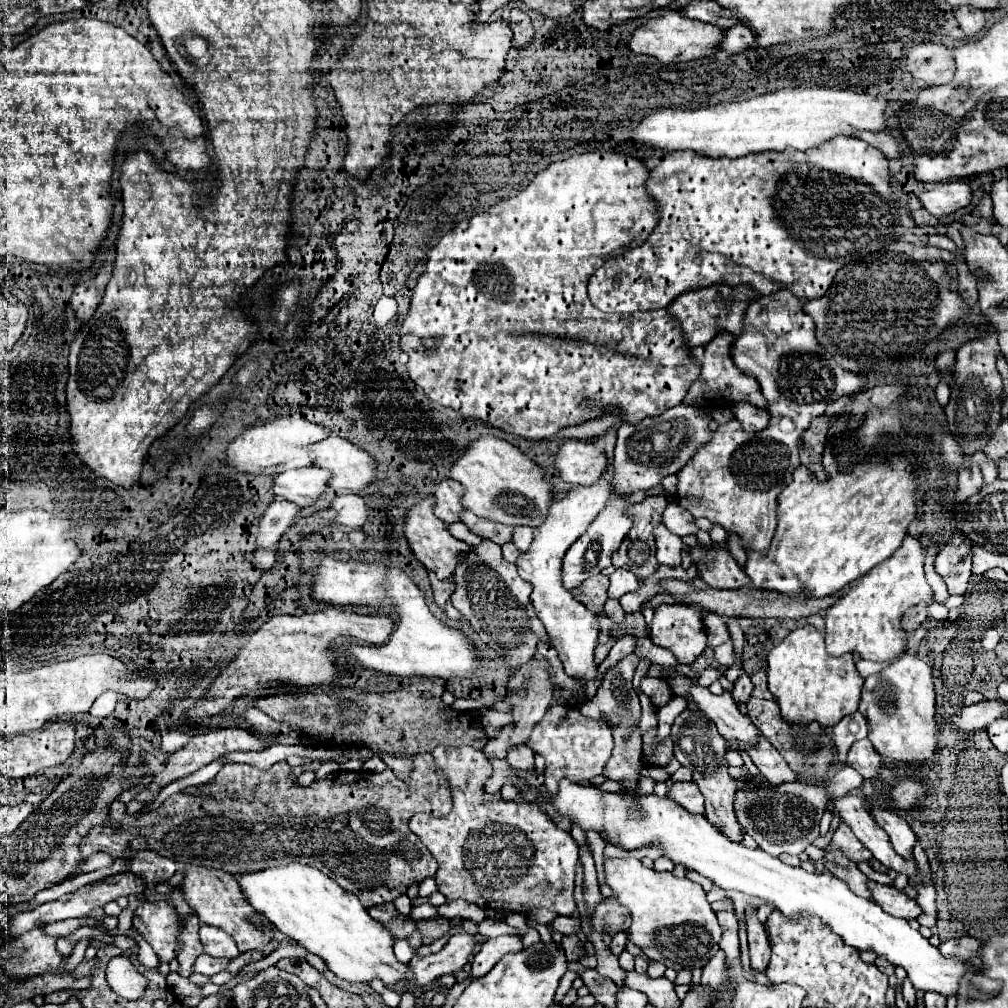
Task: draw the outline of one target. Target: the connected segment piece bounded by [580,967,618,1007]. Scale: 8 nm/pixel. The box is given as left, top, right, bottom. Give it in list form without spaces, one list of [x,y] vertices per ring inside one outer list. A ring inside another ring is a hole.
[[[588,967],[580,973],[580,979],[584,981],[584,985],[588,987],[590,995],[594,995],[594,999],[598,1003],[602,1003],[604,1007],[616,1005],[618,987],[616,987],[614,981],[610,981],[608,977],[602,977],[600,973],[596,973],[594,969],[588,969]]]

